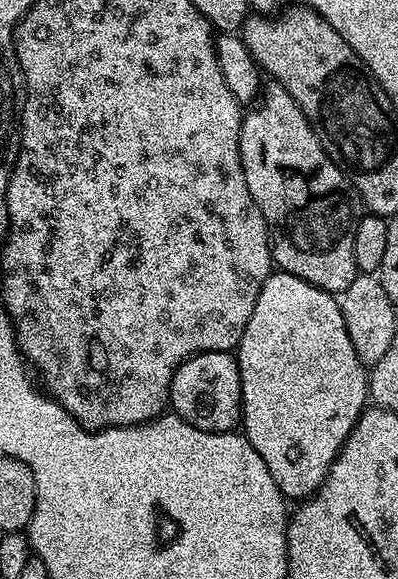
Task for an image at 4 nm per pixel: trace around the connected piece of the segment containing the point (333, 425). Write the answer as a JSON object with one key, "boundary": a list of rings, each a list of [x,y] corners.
{"boundary":[[[280,270],[274,271],[266,278],[259,290],[259,298],[251,310],[251,318],[247,322],[241,340],[236,346],[235,355],[237,357],[239,378],[241,379],[241,424],[243,425],[243,435],[255,450],[255,454],[259,454],[259,458],[263,458],[267,470],[271,470],[271,478],[275,478],[275,486],[281,491],[286,501],[304,501],[321,487],[330,466],[333,464],[333,459],[337,456],[337,452],[341,449],[343,442],[351,434],[355,422],[367,407],[367,372],[359,362],[354,347],[350,344],[350,339],[346,336],[340,303],[335,299],[334,293],[319,290],[315,286],[303,282],[303,278],[295,278],[291,274]]]}

